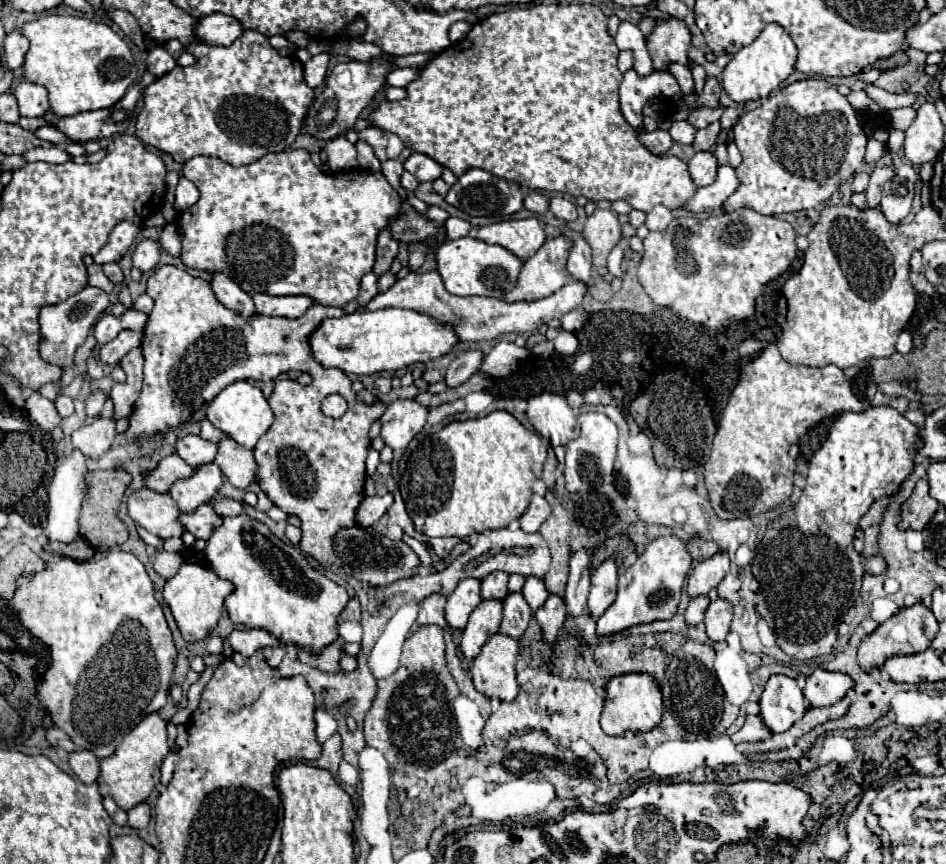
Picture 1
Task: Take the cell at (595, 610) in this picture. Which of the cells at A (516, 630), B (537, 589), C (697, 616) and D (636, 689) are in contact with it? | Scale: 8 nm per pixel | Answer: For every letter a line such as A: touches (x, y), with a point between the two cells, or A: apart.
A: apart
B: apart
C: apart
D: apart

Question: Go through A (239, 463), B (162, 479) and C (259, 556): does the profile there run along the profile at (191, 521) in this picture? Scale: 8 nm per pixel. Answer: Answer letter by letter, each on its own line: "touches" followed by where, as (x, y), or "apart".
A: apart
B: apart
C: touches (215, 528)

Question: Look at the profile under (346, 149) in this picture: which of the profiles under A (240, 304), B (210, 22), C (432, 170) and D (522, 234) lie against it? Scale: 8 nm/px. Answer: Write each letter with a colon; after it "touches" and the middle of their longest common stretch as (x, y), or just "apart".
A: apart
B: apart
C: apart
D: apart

